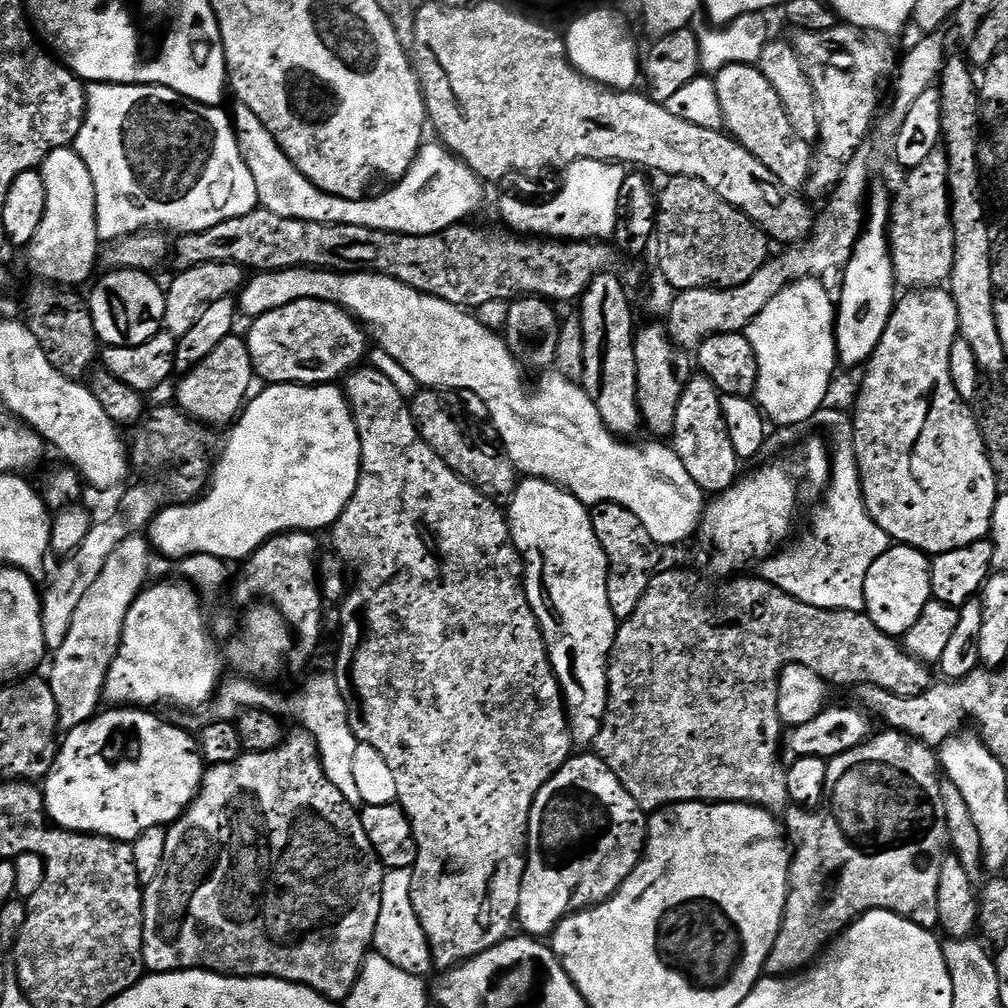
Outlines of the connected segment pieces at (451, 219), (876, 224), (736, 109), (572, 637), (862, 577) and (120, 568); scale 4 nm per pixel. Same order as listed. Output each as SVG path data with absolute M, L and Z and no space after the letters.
M245 123L241 130L244 161L246 166L250 166L250 174L254 174L254 186L260 199L259 207L274 214L282 214L282 218L425 236L467 221L468 215L478 211L484 200L485 181L476 176L463 159L456 157L455 160L448 153L451 151L440 142L421 144L414 162L408 167L408 173L399 177L389 192L358 200L338 198L329 192L323 192L318 186L314 186L314 182L310 182L310 178L303 176L292 159L280 149L270 130L252 124Z
M875 183L869 191L864 232L852 251L850 263L842 270L844 285L838 292L836 309L836 354L841 365L867 365L892 317L898 299L898 285L888 244L888 222L892 214L891 191Z
M755 64L726 66L721 72L715 73L714 83L717 92L720 93L720 104L724 108L723 127L730 133L732 139L738 141L746 150L750 150L750 154L754 154L754 158L758 158L758 162L762 162L762 166L769 168L770 174L774 174L774 178L780 179L782 186L786 186L789 190L803 189L806 177L814 164L813 145L797 136L793 131L790 118L774 90L774 86L762 75L759 67Z
M524 478L507 501L506 515L512 541L522 557L526 598L540 624L552 669L564 695L573 741L577 745L595 745L604 715L608 713L608 657L612 655L618 622L610 610L608 559L592 525L589 505L551 480Z
M821 411L818 420L836 431L836 448L834 444L831 453L832 478L823 493L824 501L816 512L816 525L801 540L793 539L787 546L761 559L758 575L761 580L778 586L778 590L787 596L798 598L810 606L864 612L866 574L870 574L870 566L874 566L877 558L886 554L890 537L882 526L878 526L878 522L874 522L864 501L849 413L828 411Z
M147 535L126 538L126 542L122 542L122 546L118 546L110 558L106 558L106 566L102 566L98 582L86 590L86 598L82 598L78 610L74 610L70 634L66 636L66 642L55 649L53 656L56 657L52 660L50 675L54 698L58 702L61 729L77 728L97 715L108 671L120 649L126 614L146 587L148 567L153 557L154 549Z

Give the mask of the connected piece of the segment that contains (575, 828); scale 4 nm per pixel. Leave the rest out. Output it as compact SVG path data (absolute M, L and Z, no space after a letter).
M595 754L573 755L538 790L528 827L528 861L518 898L518 924L529 937L548 938L567 916L613 896L636 868L648 838L648 816Z

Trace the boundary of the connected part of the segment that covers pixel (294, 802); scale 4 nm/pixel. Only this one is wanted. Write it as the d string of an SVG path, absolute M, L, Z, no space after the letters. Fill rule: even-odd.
M295 730L295 731L296 731L296 732L292 732L292 731L289 731L289 732L288 732L288 733L287 733L287 735L285 735L285 737L284 737L284 741L283 741L283 742L282 742L282 743L280 743L280 745L278 745L278 746L277 746L277 747L276 747L276 748L275 748L275 749L274 749L274 750L270 750L270 751L269 751L269 752L250 752L250 751L245 751L245 753L244 753L244 755L243 755L243 756L240 756L240 757L239 757L239 758L237 758L237 759L236 759L236 760L232 760L232 761L231 761L231 762L229 762L229 763L228 763L228 764L214 764L214 765L211 765L211 767L209 767L209 768L208 768L208 769L207 769L207 771L205 771L205 774L204 774L204 783L203 783L203 784L201 784L201 785L200 785L200 792L199 792L199 793L198 793L198 795L196 795L196 799L195 799L195 800L193 800L193 802L192 802L192 805L190 805L190 807L189 807L189 808L188 808L188 809L186 809L186 810L185 810L185 812L184 812L184 813L183 813L183 814L182 814L182 815L180 815L180 817L178 817L178 819L176 819L176 821L174 821L174 822L173 822L173 824L170 824L170 825L167 825L167 830L168 830L168 833L167 833L167 834L166 834L166 858L162 858L162 870L158 870L158 874L157 874L157 875L156 875L156 877L155 877L155 878L154 878L154 882L150 882L150 883L149 883L149 884L148 884L148 885L147 885L147 886L146 886L146 887L145 887L145 888L144 888L144 966L145 966L145 969L147 969L147 971L148 971L148 972L149 972L149 973L152 973L152 974L155 974L155 973L158 973L158 972L187 972L187 971L188 971L188 969L190 969L190 968L202 968L202 969L205 969L205 970L207 970L207 971L210 971L210 972L223 972L223 973L224 973L224 975L225 975L225 976L269 976L269 977L270 977L270 978L278 978L278 979L279 979L279 980L289 980L289 981L290 981L290 982L294 982L294 983L295 983L295 984L301 984L301 985L302 985L302 986L306 986L306 987L307 987L307 988L312 988L312 989L314 989L314 990L315 990L315 991L316 991L316 992L320 992L320 993L322 993L322 995L323 995L323 996L325 996L325 998L327 998L327 999L328 999L328 1000L334 1000L334 1001L337 1001L337 1002L343 1002L343 1001L345 1001L345 1000L347 1000L347 998L348 998L348 995L349 995L349 994L350 994L350 990L354 990L354 982L355 982L355 981L356 981L356 979L357 979L357 978L358 978L358 974L359 974L359 973L360 973L360 967L361 967L361 966L362 966L362 962L363 962L363 961L364 961L364 960L365 960L365 959L366 959L366 957L367 957L367 956L368 956L368 953L369 953L369 951L370 951L370 949L371 949L371 948L372 948L372 947L373 947L373 942L372 942L372 939L373 939L373 938L374 938L374 934L375 934L375 933L376 933L376 927L377 927L377 926L378 926L378 910L382 910L382 882L383 882L383 881L384 881L384 873L385 873L385 871L386 871L386 869L385 869L385 867L384 867L384 865L383 865L383 864L381 864L381 863L380 863L380 860L379 860L379 859L378 859L378 858L377 858L377 857L376 857L376 855L375 855L375 854L374 854L374 846L370 846L370 838L366 838L366 830L362 830L362 822L361 822L361 821L360 821L360 814L359 814L359 811L357 811L357 809L356 809L356 808L355 808L355 807L354 807L354 806L353 806L353 804L352 804L352 803L351 803L351 802L349 802L349 800L347 800L347 799L346 799L346 798L342 798L342 794L341 794L341 793L340 793L340 791L339 791L339 790L338 790L338 786L334 786L334 782L330 782L330 778L326 778L326 770L325 770L325 769L324 769L324 767L323 767L323 766L322 766L322 762L321 762L321 761L320 761L320 751L319 751L319 750L318 750L318 746L317 746L317 745L316 745L316 740L315 740L315 738L314 738L314 737L312 737L312 736L311 736L311 735L310 735L310 733L308 733L308 732L306 732L306 731L303 731L303 730Z

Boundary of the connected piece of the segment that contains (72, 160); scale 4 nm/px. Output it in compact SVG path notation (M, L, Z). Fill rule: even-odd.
M72 146L54 149L40 164L38 171L42 182L46 182L46 214L42 214L38 234L34 234L32 241L26 245L28 264L40 275L37 277L41 281L61 286L87 285L93 279L92 271L96 264L98 268L98 257L102 252L96 225L94 178L90 178L86 162L82 162Z

